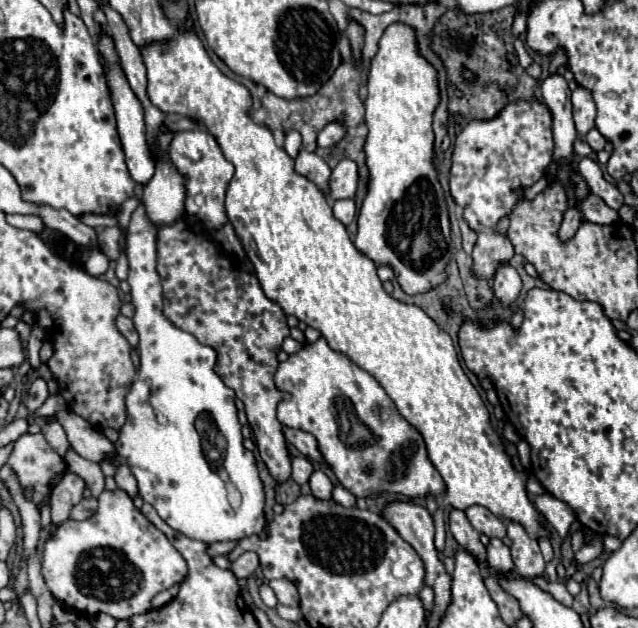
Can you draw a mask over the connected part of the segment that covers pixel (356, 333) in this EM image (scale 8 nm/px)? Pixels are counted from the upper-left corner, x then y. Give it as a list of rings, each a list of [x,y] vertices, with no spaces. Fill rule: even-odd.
[[[192,32],[180,34],[168,46],[152,44],[142,50],[142,56],[148,68],[148,96],[152,104],[164,114],[176,112],[182,116],[194,116],[210,134],[214,134],[226,160],[234,164],[236,174],[226,192],[226,212],[250,262],[254,264],[264,294],[282,306],[288,316],[296,316],[300,322],[320,330],[332,350],[348,356],[358,368],[366,370],[380,382],[386,394],[394,400],[398,412],[424,436],[428,456],[446,484],[442,498],[448,504],[458,510],[478,504],[498,518],[522,524],[532,538],[544,536],[546,530],[538,522],[540,514],[528,500],[526,472],[514,470],[500,442],[500,434],[490,424],[488,410],[478,390],[472,386],[458,362],[452,338],[418,306],[402,304],[384,292],[382,280],[376,274],[376,264],[356,250],[346,234],[346,226],[334,218],[326,196],[308,178],[294,170],[294,160],[276,146],[272,132],[266,126],[254,124],[248,112],[250,92],[216,68],[204,44]]]

